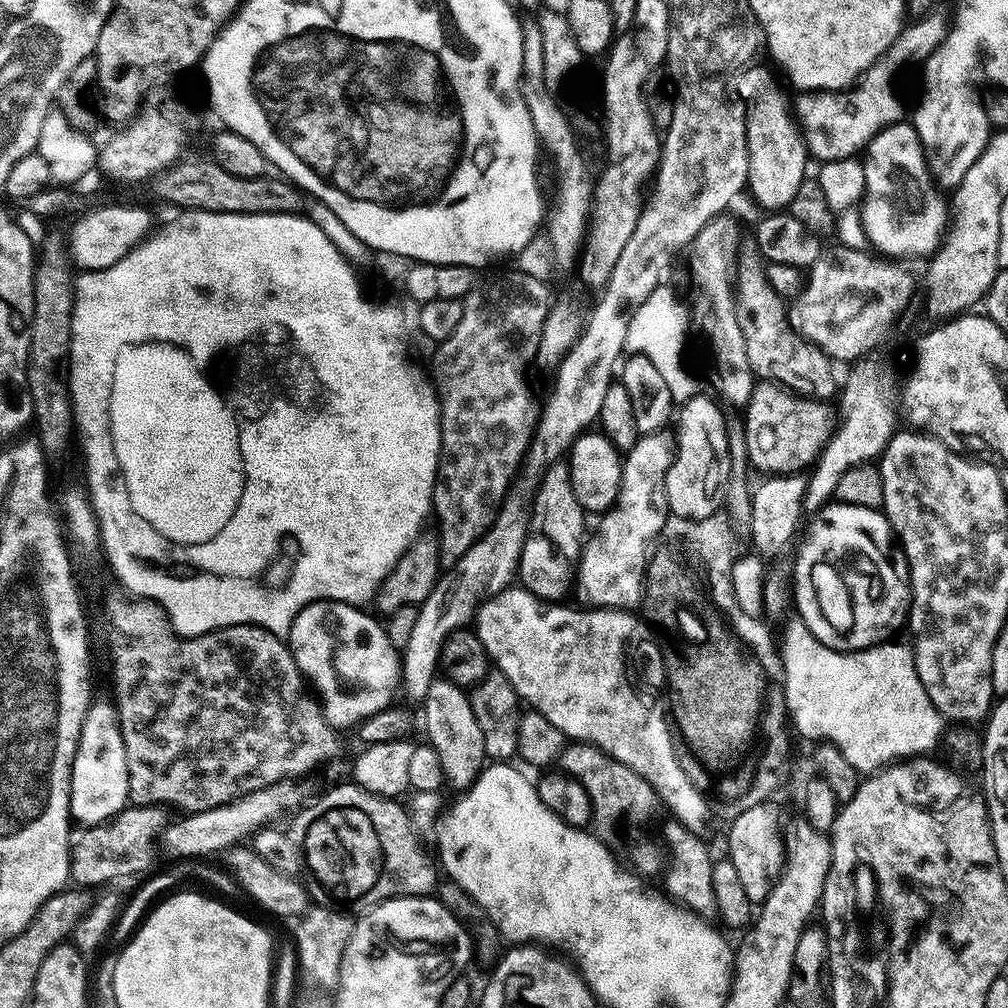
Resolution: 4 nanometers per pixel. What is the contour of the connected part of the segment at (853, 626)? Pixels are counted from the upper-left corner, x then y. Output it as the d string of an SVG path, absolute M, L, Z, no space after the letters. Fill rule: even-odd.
M829 502L815 513L813 520L816 521L809 526L808 537L799 541L796 572L794 568L794 608L800 611L799 619L818 642L840 652L862 652L875 644L891 641L895 637L892 635L908 622L906 610L912 606L912 577L908 575L903 551L891 548L894 540L887 519L876 510Z

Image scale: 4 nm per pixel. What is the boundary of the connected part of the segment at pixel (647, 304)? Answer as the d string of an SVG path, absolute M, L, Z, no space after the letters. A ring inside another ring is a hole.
M661 284L651 292L650 297L638 306L630 320L629 329L626 330L627 355L644 356L650 358L650 362L657 367L659 374L666 381L666 386L670 389L670 394L675 403L681 404L689 399L690 384L680 368L680 350L684 337L691 335L692 314L685 304L676 296L675 292L667 286Z

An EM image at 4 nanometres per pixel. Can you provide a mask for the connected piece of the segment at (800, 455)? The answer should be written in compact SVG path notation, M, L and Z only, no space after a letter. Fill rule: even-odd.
M756 382L743 409L742 433L749 465L769 477L800 474L815 465L834 431L834 412L826 407L825 403L804 399L776 382Z

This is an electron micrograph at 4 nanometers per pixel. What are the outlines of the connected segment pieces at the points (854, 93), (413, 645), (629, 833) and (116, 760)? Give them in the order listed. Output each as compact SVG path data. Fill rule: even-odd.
M933 10L921 15L916 22L917 24L909 23L905 27L898 39L892 43L892 47L861 74L853 87L842 92L806 92L797 95L797 100L794 100L794 112L805 135L809 153L815 159L817 156L818 161L825 162L859 157L882 129L891 124L899 124L905 119L904 100L900 97L900 72L914 67L915 64L916 67L923 65L928 56L934 54L934 50L947 39L950 29L950 20L948 22L942 13Z
M507 497L500 507L491 528L484 537L457 564L451 565L437 580L434 590L419 605L418 622L410 633L410 642L402 649L400 684L410 699L422 702L438 674L440 651L444 649L444 639L452 632L459 632L464 624L473 619L481 602L490 596L497 596L513 583L520 566L520 555L524 549L524 539L528 536L530 504L527 499Z
M583 742L569 743L560 755L558 764L586 790L592 803L593 817L598 818L598 824L600 820L598 838L602 843L612 849L617 857L625 856L637 873L645 872L652 876L660 867L665 867L665 845L656 841L656 819L662 811L662 803L660 795L654 786L650 786L650 782L646 782L646 778L613 756L607 756L602 749Z
M97 699L89 703L88 713L82 722L82 734L78 742L78 750L74 754L72 781L70 782L71 819L80 826L104 824L121 812L129 803L128 799L128 759L126 746L120 729L120 715L115 703Z

